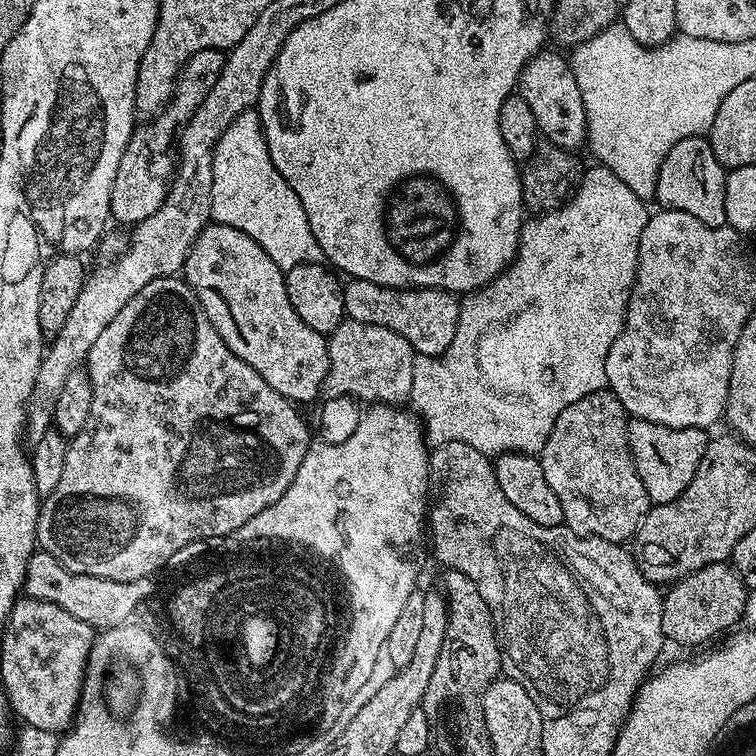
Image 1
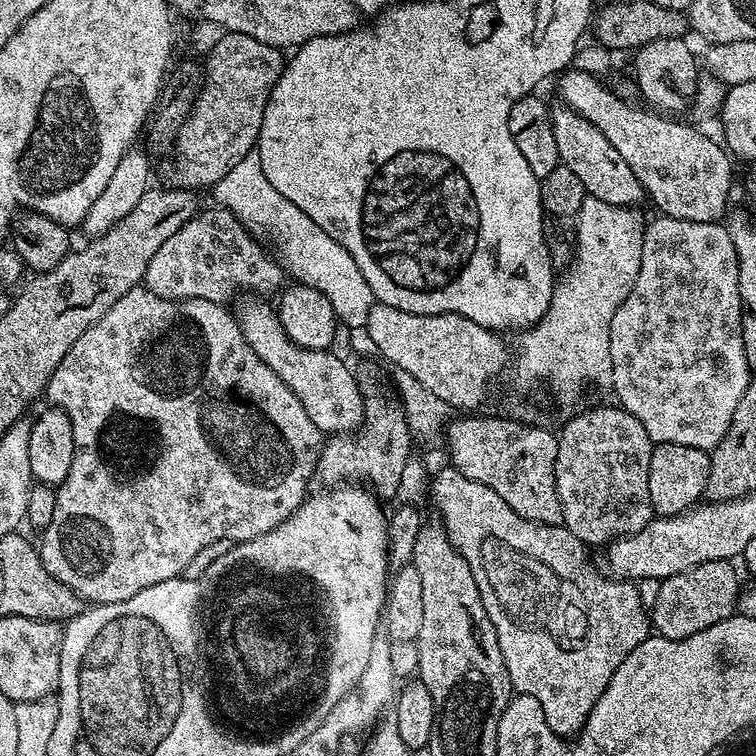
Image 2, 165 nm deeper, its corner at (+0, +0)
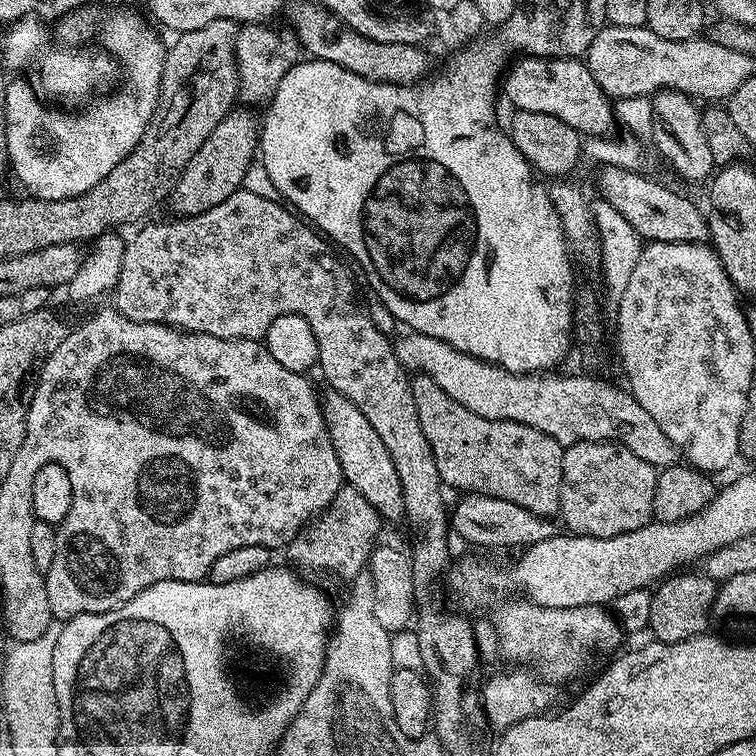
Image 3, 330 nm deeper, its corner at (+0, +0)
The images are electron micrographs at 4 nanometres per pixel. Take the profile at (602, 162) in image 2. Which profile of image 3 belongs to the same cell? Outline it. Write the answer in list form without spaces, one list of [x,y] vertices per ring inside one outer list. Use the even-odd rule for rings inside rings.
[[[601,167],[600,172],[600,193],[599,195],[634,230],[640,235],[641,241],[651,242],[690,242],[691,244],[703,244],[709,239],[708,217],[688,196],[651,180],[648,176],[639,176],[639,171],[630,168],[609,168]]]

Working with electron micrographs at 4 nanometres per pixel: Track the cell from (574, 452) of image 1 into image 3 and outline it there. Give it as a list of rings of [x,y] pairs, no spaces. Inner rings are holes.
[[[578,442],[577,444],[569,444],[564,449],[564,457],[562,458],[562,494],[560,495],[559,519],[564,519],[564,524],[569,533],[578,536],[593,536],[594,538],[614,538],[618,534],[626,534],[638,530],[642,526],[646,526],[653,519],[652,507],[654,506],[654,490],[656,489],[656,478],[658,469],[650,462],[646,462],[642,458],[638,458],[638,454],[634,454],[630,450],[626,450],[622,444],[605,444],[604,442]]]

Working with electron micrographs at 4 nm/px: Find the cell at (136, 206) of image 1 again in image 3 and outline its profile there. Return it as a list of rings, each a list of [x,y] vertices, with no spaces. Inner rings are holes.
[[[271,23],[262,24],[245,24],[237,27],[236,45],[234,46],[234,54],[236,55],[236,69],[238,70],[238,78],[240,79],[240,91],[238,93],[241,101],[245,100],[245,105],[256,106],[252,104],[267,105],[271,101],[272,96],[278,90],[278,82],[282,82],[282,78],[286,78],[286,74],[299,64],[302,59],[302,49],[300,39],[296,37],[295,31],[291,27],[288,28],[271,28]]]

